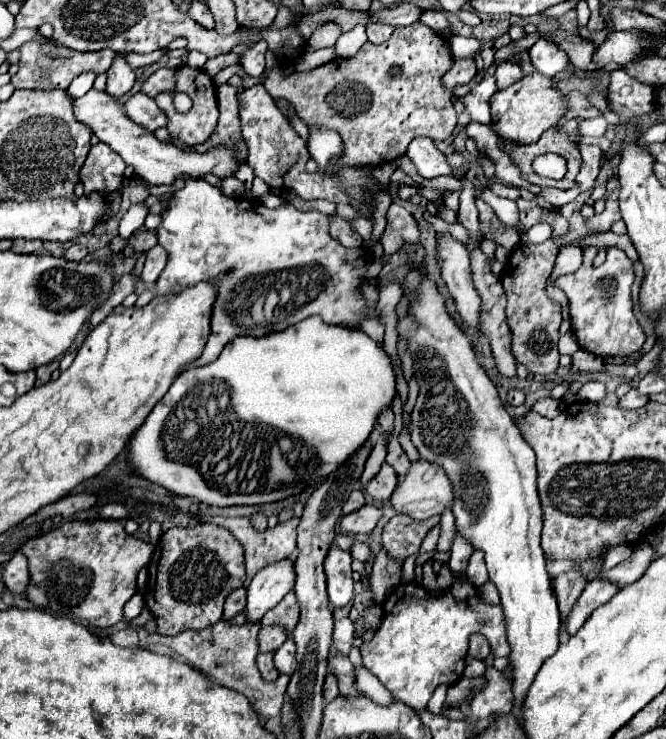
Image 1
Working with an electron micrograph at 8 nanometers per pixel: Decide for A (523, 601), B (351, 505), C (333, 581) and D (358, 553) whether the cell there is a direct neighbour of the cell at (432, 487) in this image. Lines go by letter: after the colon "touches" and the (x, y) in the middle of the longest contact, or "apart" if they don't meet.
A: touches (445, 477)
B: apart
C: apart
D: apart

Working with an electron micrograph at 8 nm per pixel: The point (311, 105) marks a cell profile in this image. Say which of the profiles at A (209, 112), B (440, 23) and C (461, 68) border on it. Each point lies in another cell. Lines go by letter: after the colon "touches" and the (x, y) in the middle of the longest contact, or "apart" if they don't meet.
A: apart
B: touches (429, 28)
C: touches (442, 76)

